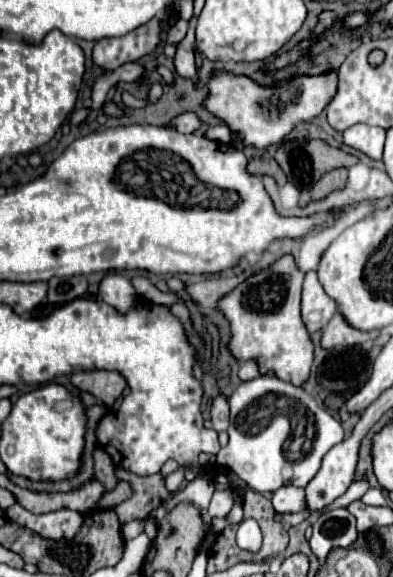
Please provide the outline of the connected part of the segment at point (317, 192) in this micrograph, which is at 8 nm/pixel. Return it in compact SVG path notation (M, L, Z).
M333 169L329 173L323 175L323 179L319 183L315 183L313 189L305 191L303 197L301 197L301 205L305 207L309 201L319 201L319 199L325 199L329 193L337 191L337 189L343 189L347 183L347 169Z

